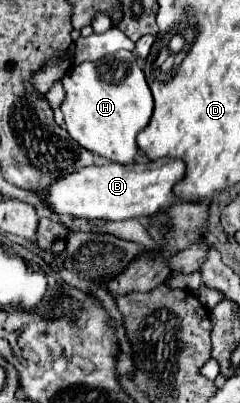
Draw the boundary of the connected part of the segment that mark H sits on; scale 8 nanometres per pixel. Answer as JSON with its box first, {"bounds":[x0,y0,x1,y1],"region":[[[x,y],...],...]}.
{"bounds":[61,50,153,164],"region":[[[121,50],[117,56],[105,56],[97,62],[83,62],[61,78],[65,100],[61,112],[69,136],[89,152],[111,162],[131,164],[137,154],[135,136],[147,126],[153,112],[153,96],[143,70],[135,64],[135,54]]]}

